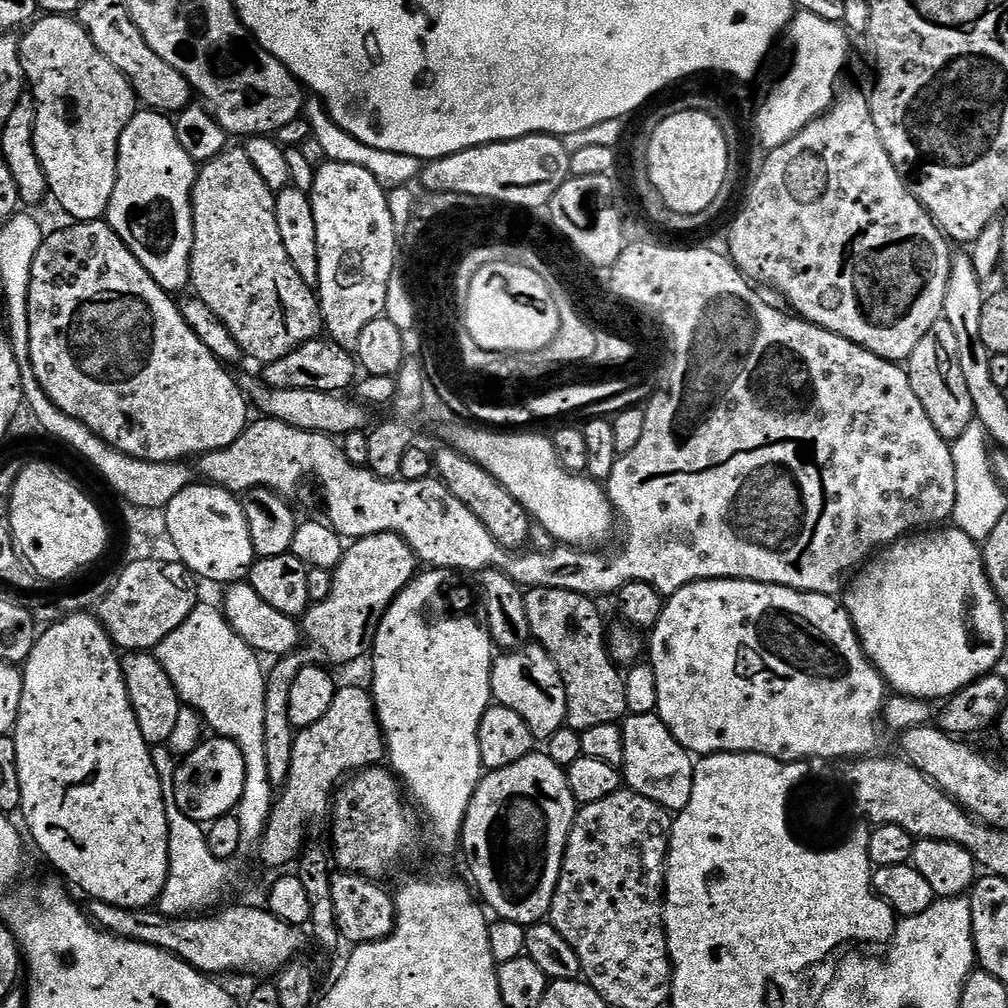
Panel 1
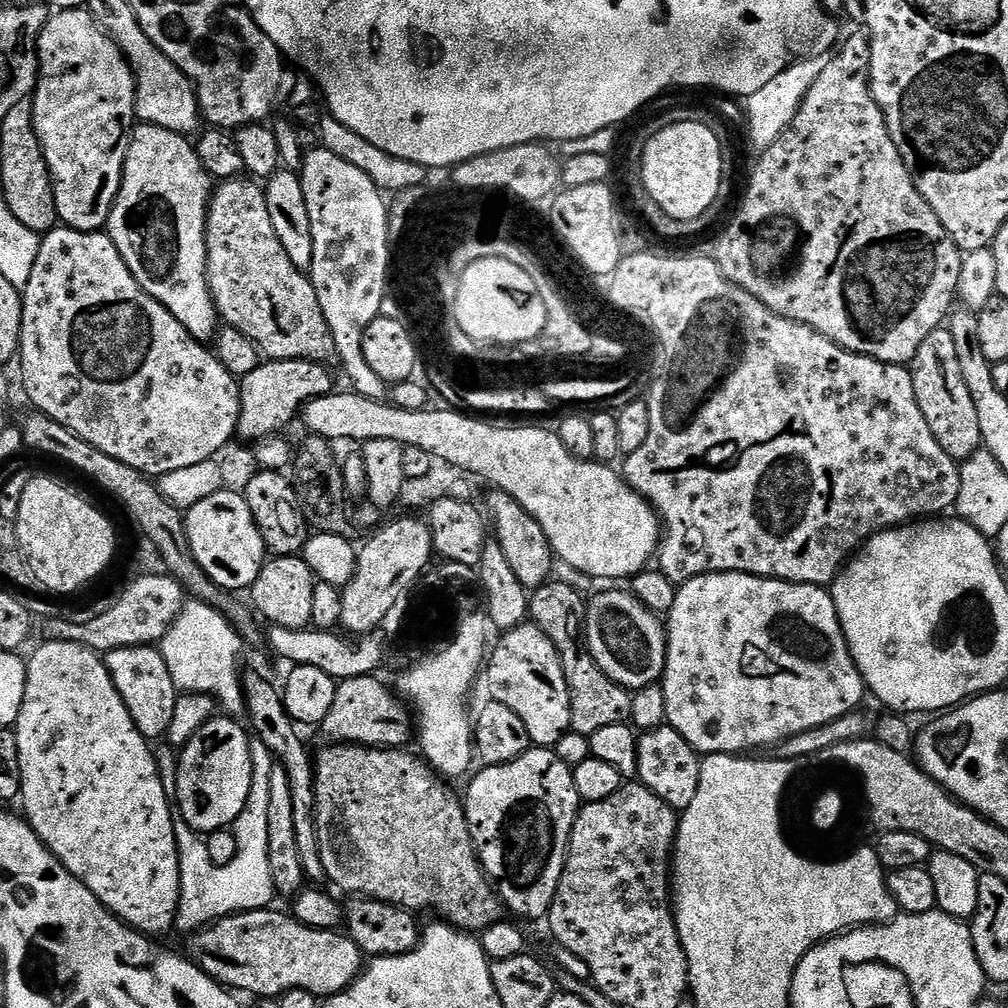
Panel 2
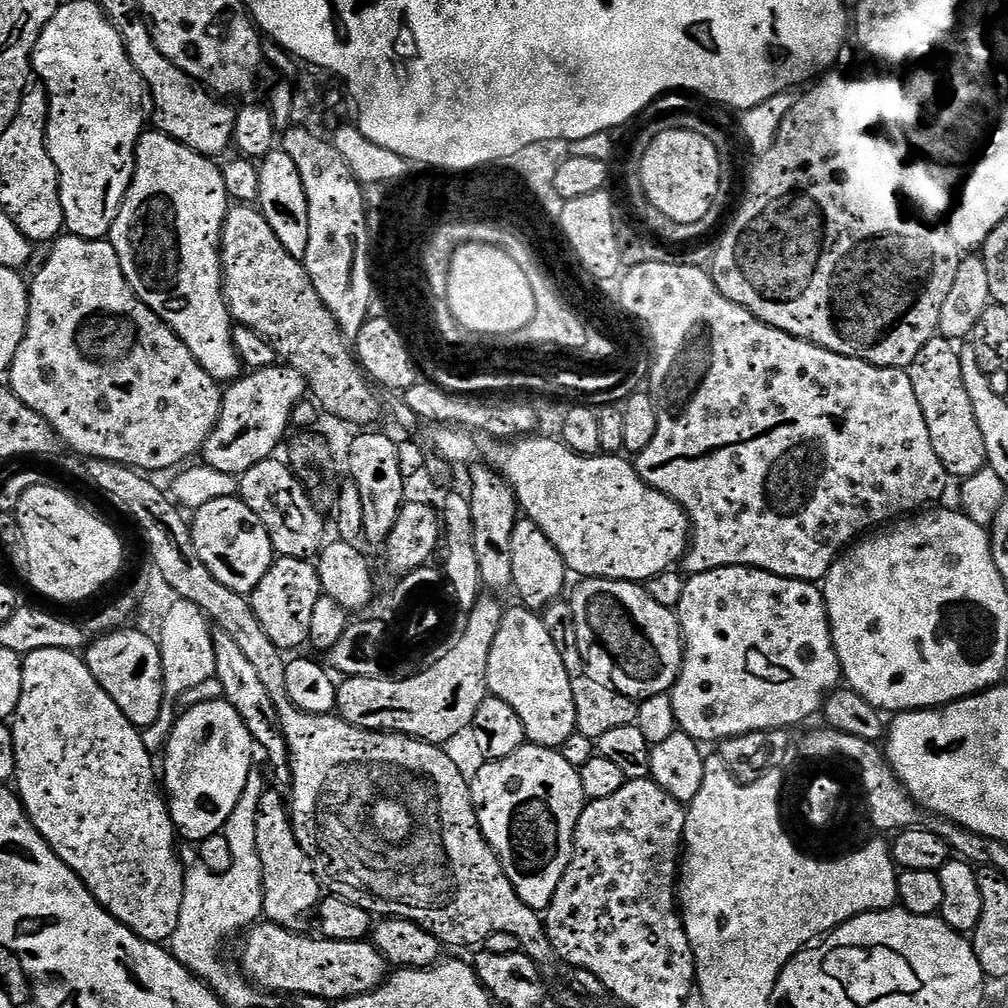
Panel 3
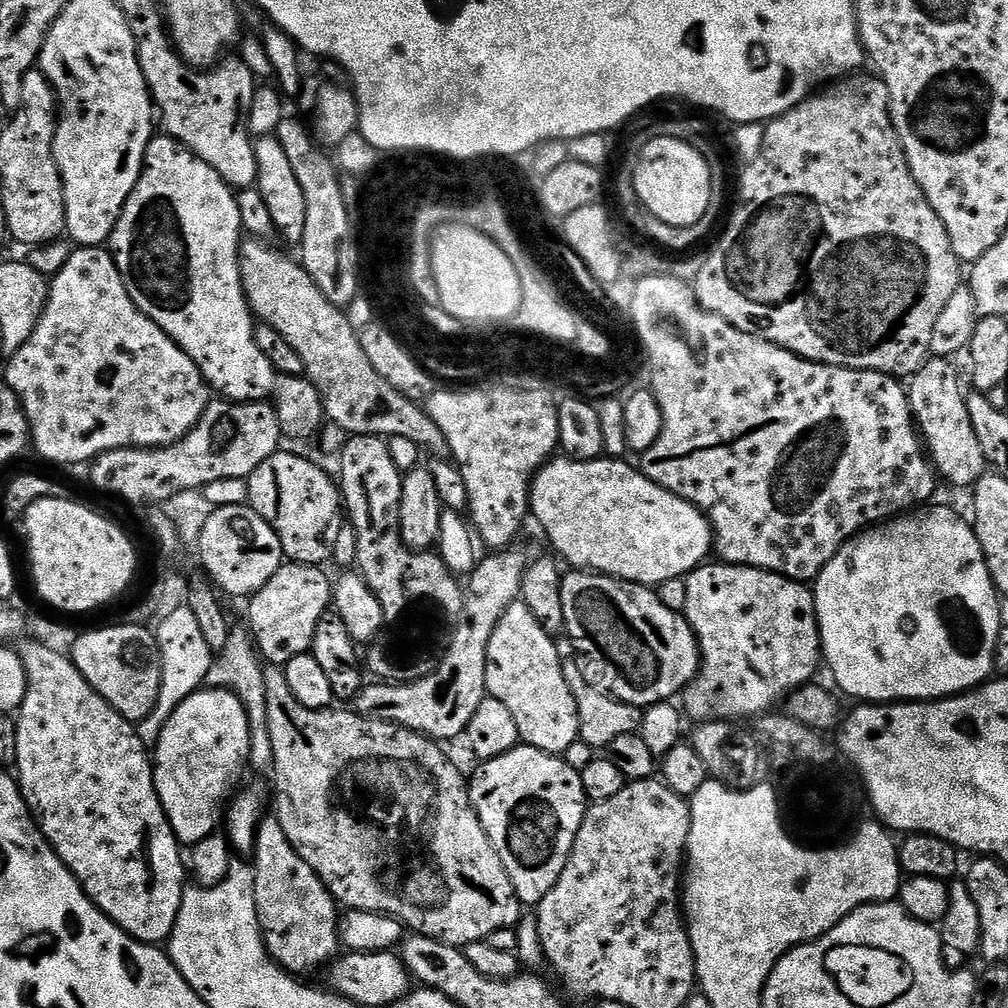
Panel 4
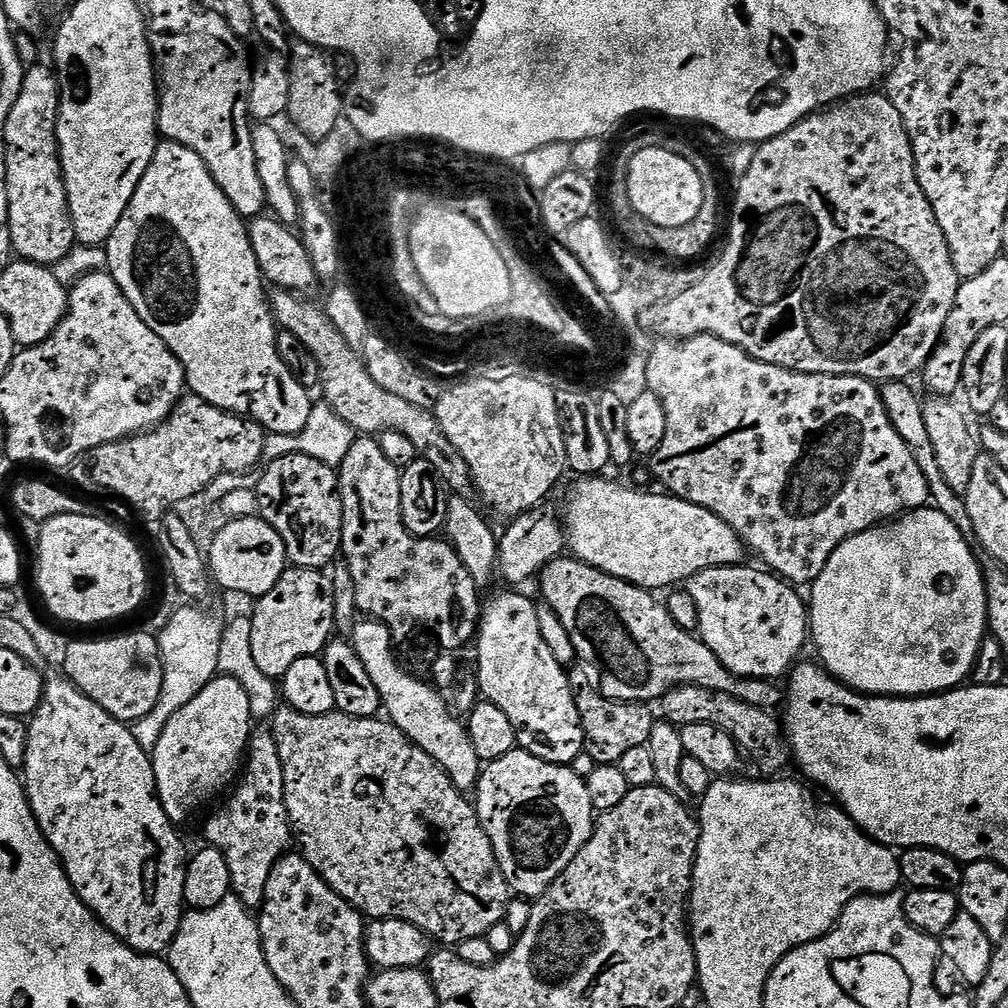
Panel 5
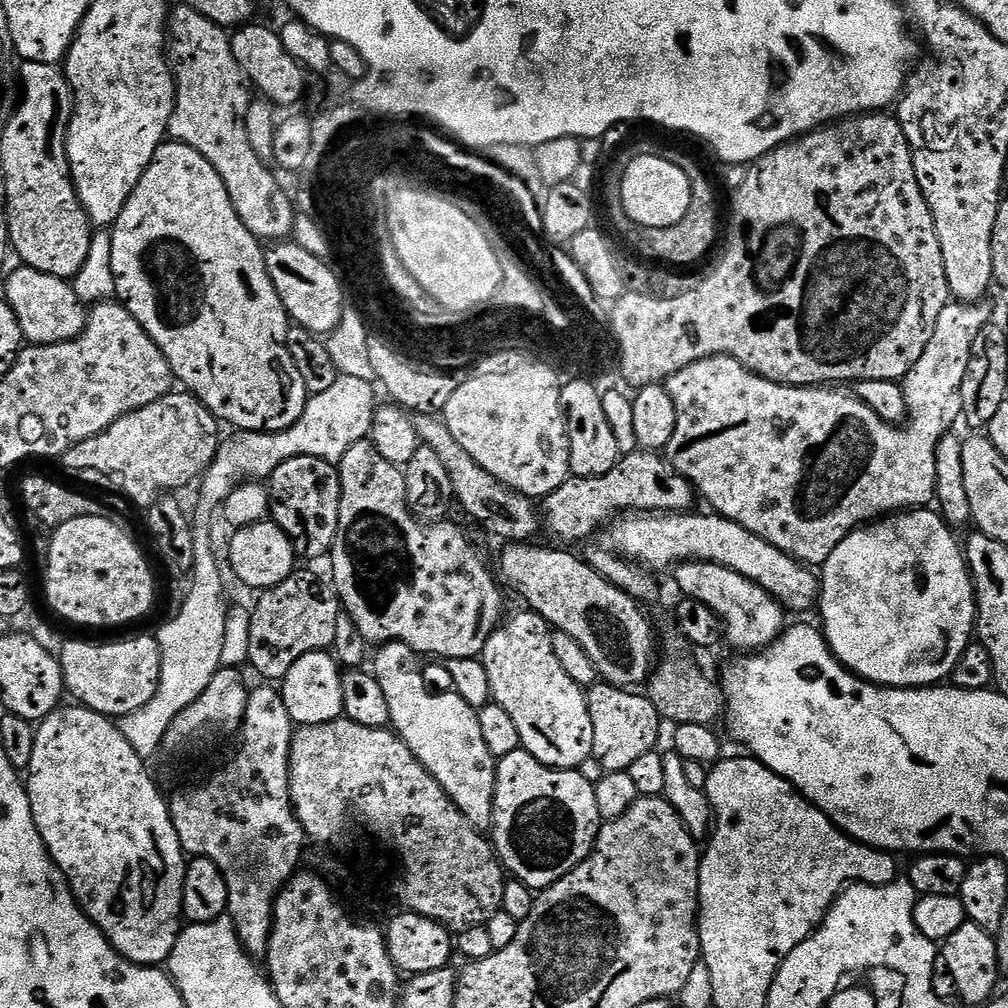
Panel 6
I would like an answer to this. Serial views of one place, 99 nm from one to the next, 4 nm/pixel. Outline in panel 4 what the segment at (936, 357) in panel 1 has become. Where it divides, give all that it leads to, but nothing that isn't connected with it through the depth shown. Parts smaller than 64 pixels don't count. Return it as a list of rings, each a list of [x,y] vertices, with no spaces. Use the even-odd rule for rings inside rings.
[[[947,359],[925,360],[907,385],[908,404],[912,407],[914,423],[939,479],[971,489],[986,475],[989,462],[982,454],[978,434],[974,434],[966,392],[960,389],[960,380],[950,364]]]

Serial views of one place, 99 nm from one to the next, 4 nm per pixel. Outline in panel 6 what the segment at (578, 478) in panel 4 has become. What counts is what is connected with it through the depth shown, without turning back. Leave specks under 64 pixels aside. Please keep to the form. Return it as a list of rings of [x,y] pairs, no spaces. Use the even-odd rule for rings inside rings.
[[[696,511],[629,512],[617,515],[607,529],[607,547],[649,570],[671,569],[690,560],[706,560],[709,564],[726,566],[742,574],[742,578],[762,586],[762,590],[769,592],[772,599],[777,600],[781,608],[789,613],[804,612],[819,601],[820,581],[809,565],[801,564],[795,556],[787,556],[778,550],[778,546],[750,534],[750,530],[738,526],[738,522],[715,514],[703,516]]]

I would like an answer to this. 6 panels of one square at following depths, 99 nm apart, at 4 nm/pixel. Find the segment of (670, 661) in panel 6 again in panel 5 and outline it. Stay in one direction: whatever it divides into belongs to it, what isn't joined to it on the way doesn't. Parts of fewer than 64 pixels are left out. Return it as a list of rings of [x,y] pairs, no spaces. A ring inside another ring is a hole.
[[[685,684],[677,686],[665,694],[659,701],[658,707],[664,711],[663,719],[667,723],[677,726],[691,726],[693,722],[710,722],[718,726],[718,730],[726,730],[730,738],[734,738],[741,749],[761,768],[763,775],[776,778],[787,764],[790,764],[790,749],[784,738],[781,723],[776,720],[771,711],[755,708],[733,696],[721,692],[712,692],[698,684]]]

